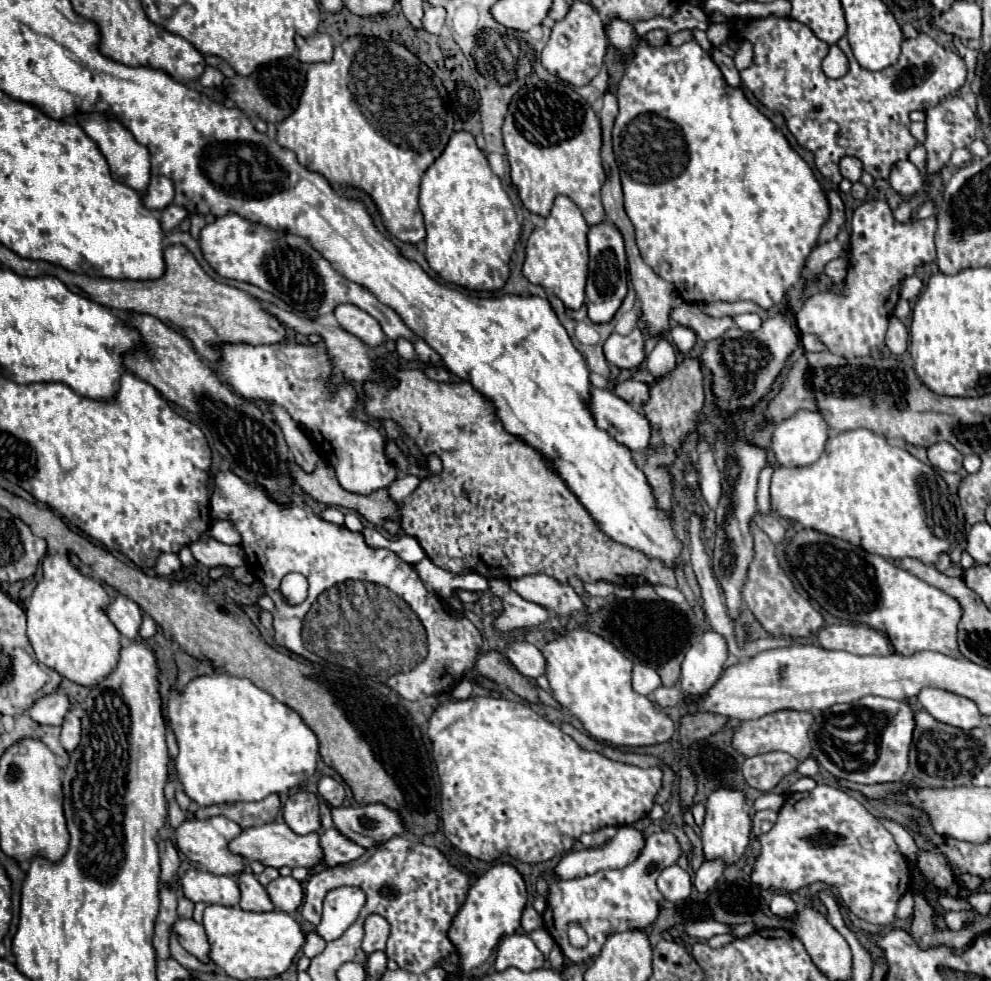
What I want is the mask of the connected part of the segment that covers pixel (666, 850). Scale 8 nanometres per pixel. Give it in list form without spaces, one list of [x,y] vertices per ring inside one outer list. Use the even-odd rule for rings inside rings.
[[[657,832],[647,838],[641,856],[621,870],[603,870],[579,880],[553,882],[549,886],[547,908],[543,912],[545,930],[571,962],[583,962],[597,956],[611,934],[645,928],[655,922],[663,902],[655,880],[663,868],[677,864],[681,854],[683,850],[671,832]],[[573,920],[579,922],[589,936],[589,944],[585,948],[573,948],[567,942],[567,924]]]

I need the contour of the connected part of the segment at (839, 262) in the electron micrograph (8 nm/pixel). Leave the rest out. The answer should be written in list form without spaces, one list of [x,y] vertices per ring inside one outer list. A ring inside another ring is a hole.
[[[843,258],[831,260],[831,262],[825,266],[823,272],[825,272],[835,284],[839,284],[839,282],[845,280],[845,274],[847,274],[847,260],[843,260]]]

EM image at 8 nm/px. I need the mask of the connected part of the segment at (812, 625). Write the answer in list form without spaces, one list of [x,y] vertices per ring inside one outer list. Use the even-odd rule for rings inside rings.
[[[751,522],[753,538],[755,538],[755,558],[751,562],[751,568],[747,572],[747,584],[743,588],[743,600],[747,608],[753,612],[757,622],[767,630],[771,636],[789,636],[789,638],[807,638],[815,634],[823,626],[821,614],[817,614],[807,600],[803,600],[791,580],[785,576],[785,572],[779,568],[777,556],[775,556],[775,544],[769,540],[769,536]]]

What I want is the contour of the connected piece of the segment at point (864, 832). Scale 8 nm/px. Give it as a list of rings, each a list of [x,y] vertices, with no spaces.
[[[819,784],[815,786],[813,792],[803,792],[803,794],[789,794],[783,808],[779,810],[779,818],[775,826],[767,832],[761,834],[759,838],[761,852],[755,856],[755,866],[751,872],[751,880],[761,886],[763,890],[785,890],[785,892],[795,892],[807,884],[813,882],[825,882],[829,886],[839,888],[839,894],[845,902],[845,906],[859,918],[879,924],[879,926],[889,926],[893,920],[885,920],[885,916],[895,918],[897,912],[897,902],[909,890],[911,884],[911,870],[903,854],[899,852],[891,832],[871,814],[863,804],[859,804],[855,798],[851,798],[847,792]]]

